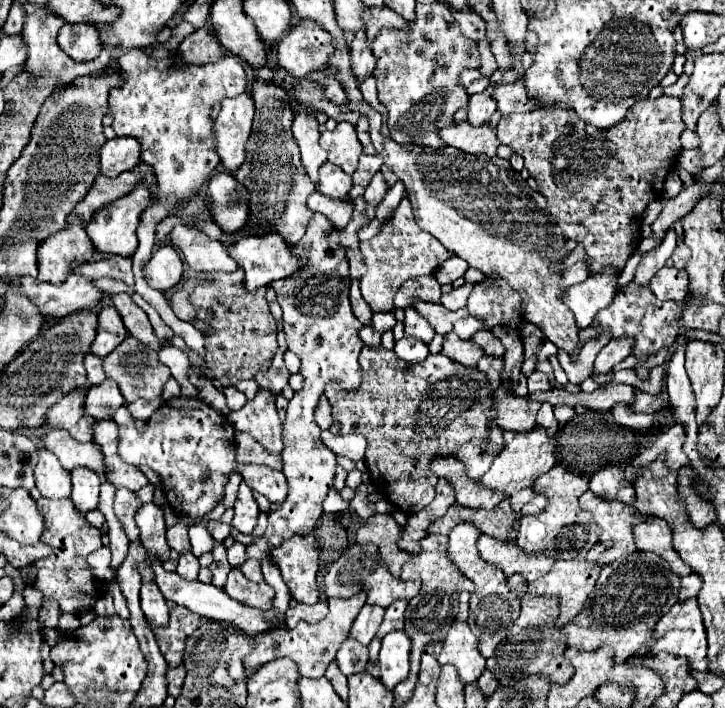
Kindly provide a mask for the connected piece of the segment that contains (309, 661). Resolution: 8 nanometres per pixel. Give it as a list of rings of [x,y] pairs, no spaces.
[[[364,592],[348,598],[348,600],[330,600],[330,612],[328,616],[318,622],[318,624],[306,624],[306,622],[298,622],[296,628],[276,628],[266,632],[264,636],[256,638],[256,646],[254,650],[244,658],[244,670],[246,674],[254,674],[260,666],[264,666],[270,660],[276,658],[290,658],[296,662],[300,676],[308,676],[308,678],[322,678],[328,664],[334,662],[336,652],[340,648],[340,644],[348,638],[350,626],[354,622],[354,618],[358,616],[360,608],[366,604]]]

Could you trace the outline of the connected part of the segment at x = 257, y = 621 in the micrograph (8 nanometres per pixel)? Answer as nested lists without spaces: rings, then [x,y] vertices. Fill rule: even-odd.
[[[150,556],[148,558],[150,564],[152,564],[152,570],[154,570],[154,576],[156,576],[156,586],[160,588],[160,592],[164,594],[166,600],[172,600],[174,604],[178,606],[184,606],[188,608],[190,612],[194,614],[200,614],[208,620],[218,620],[218,622],[226,622],[226,624],[232,624],[248,634],[262,634],[266,630],[270,630],[272,626],[264,620],[264,612],[258,610],[258,608],[252,608],[252,606],[246,606],[246,604],[240,604],[236,600],[230,600],[228,594],[224,594],[224,590],[212,586],[212,584],[202,584],[198,580],[184,580],[180,578],[180,574],[176,572],[166,572],[162,568],[162,562],[156,558],[156,556]]]

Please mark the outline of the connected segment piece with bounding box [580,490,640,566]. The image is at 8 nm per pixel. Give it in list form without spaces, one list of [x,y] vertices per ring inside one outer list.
[[[590,490],[584,496],[580,496],[580,508],[588,510],[592,514],[594,524],[600,528],[598,542],[608,542],[608,540],[612,542],[612,546],[600,554],[598,566],[612,564],[614,560],[628,556],[636,550],[632,540],[632,522],[640,518],[636,508],[624,510],[620,502],[604,502],[596,498]]]

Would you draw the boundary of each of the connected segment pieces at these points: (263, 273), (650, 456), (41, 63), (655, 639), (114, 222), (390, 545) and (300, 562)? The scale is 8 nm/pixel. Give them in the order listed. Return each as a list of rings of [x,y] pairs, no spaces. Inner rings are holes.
[[[268,234],[268,238],[258,238],[258,236],[242,238],[228,246],[228,254],[236,260],[238,268],[244,270],[244,288],[250,292],[268,286],[274,280],[288,278],[288,274],[296,272],[302,266],[302,262],[290,254],[290,248],[284,242],[284,238],[278,238],[278,234]]]
[[[675,423],[668,430],[657,436],[650,448],[642,450],[624,467],[624,482],[634,484],[638,478],[640,468],[654,462],[658,456],[664,458],[664,464],[670,472],[676,472],[680,466],[688,466],[688,456],[683,452],[685,430],[682,424]]]
[[[24,6],[24,10],[26,10],[26,24],[24,24],[22,36],[24,36],[24,42],[28,46],[26,72],[30,74],[30,82],[24,86],[24,94],[34,94],[36,78],[56,78],[54,94],[58,94],[66,86],[70,86],[78,76],[94,74],[94,70],[100,70],[100,66],[104,66],[104,62],[108,62],[108,54],[104,54],[104,52],[96,60],[90,60],[86,64],[74,62],[72,58],[68,58],[68,54],[64,54],[56,46],[56,34],[58,34],[58,30],[62,26],[60,18],[52,18],[52,14],[44,14],[44,6]]]
[[[696,598],[686,600],[686,602],[676,602],[668,614],[664,614],[656,628],[652,630],[652,642],[646,646],[648,654],[658,654],[658,652],[668,652],[674,656],[686,658],[688,666],[698,672],[708,672],[706,666],[706,630],[702,624],[702,612],[698,608]]]
[[[138,182],[134,186],[132,192],[128,192],[126,196],[110,202],[108,206],[96,210],[90,218],[90,222],[86,224],[86,232],[90,236],[90,240],[94,242],[96,250],[104,252],[104,254],[120,254],[120,256],[132,256],[134,250],[138,248],[138,238],[136,238],[136,228],[140,226],[140,218],[142,212],[150,206],[150,188],[146,182]]]
[[[374,514],[358,528],[356,544],[376,544],[390,574],[400,576],[402,564],[410,558],[410,554],[400,552],[400,548],[396,546],[398,534],[400,526],[390,514]]]
[[[314,534],[296,536],[272,550],[270,560],[280,568],[292,596],[304,604],[320,600],[316,586],[318,572],[318,544]]]

